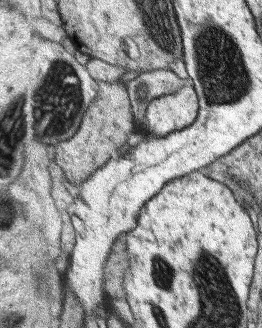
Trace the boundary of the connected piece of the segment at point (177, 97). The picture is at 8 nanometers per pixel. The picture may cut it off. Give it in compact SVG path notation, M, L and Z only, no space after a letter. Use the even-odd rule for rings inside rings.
M187 84L176 94L156 98L149 105L144 123L148 134L168 136L192 126L201 114L201 96L194 84Z

